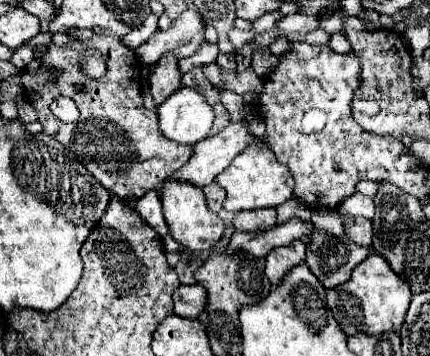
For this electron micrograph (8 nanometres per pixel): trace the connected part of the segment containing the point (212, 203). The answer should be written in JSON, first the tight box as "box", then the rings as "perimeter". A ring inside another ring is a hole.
{"box":[203,184,225,212],"perimeter":[[[209,184],[203,188],[205,192],[205,200],[207,200],[207,206],[213,210],[213,212],[219,212],[223,208],[223,200],[225,200],[225,190],[219,186],[219,184]]]}

